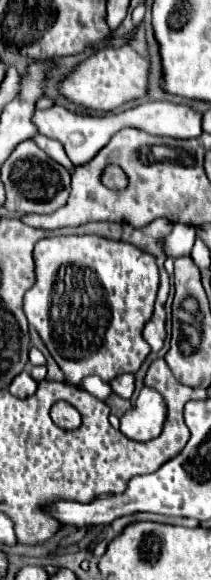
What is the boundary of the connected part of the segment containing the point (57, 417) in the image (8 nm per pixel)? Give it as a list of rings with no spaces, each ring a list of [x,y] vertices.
[[[63,401],[56,402],[52,406],[50,416],[52,421],[62,429],[76,429],[82,423],[80,413]]]

